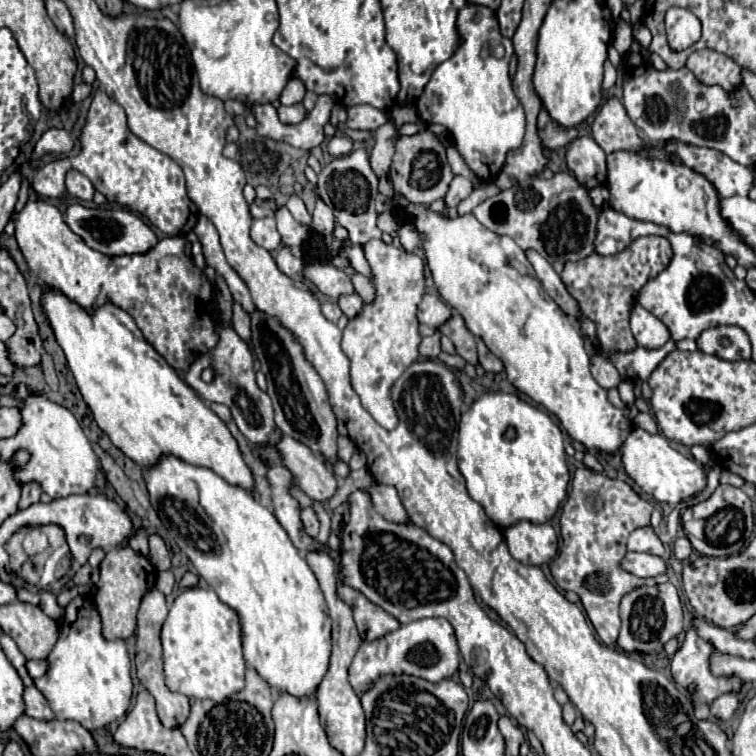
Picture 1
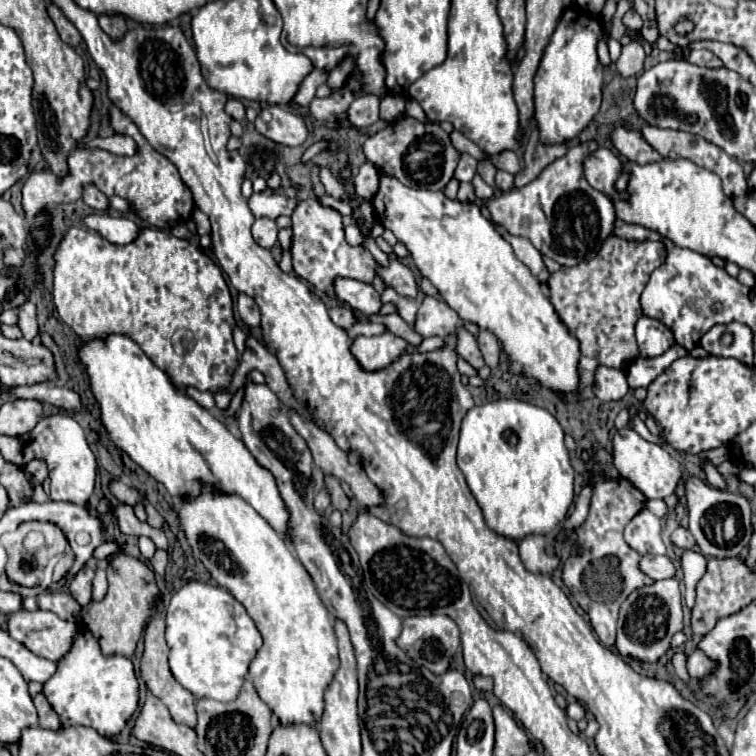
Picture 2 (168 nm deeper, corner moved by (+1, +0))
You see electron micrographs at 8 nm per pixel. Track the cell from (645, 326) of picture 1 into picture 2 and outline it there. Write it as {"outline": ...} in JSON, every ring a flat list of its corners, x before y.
{"outline":[[641,316,637,320,635,338,643,358,653,358,657,354,663,354,665,350,669,350,669,346,675,344,673,332,663,322,653,320,649,316]]}

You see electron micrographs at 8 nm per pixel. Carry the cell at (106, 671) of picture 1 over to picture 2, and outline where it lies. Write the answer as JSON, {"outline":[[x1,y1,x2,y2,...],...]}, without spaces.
{"outline":[[83,626,75,632,71,650,57,662,57,672,43,684,43,694,63,726,89,726,107,738,119,734,137,710,137,690,133,662,121,654,105,656,97,638]]}

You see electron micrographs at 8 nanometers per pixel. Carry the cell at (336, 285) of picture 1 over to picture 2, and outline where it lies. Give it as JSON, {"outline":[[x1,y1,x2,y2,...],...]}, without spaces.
{"outline":[[335,278,333,292,337,300,349,304,353,310,365,312,365,314,377,314,379,304,379,292,365,282,353,280,353,278]]}

